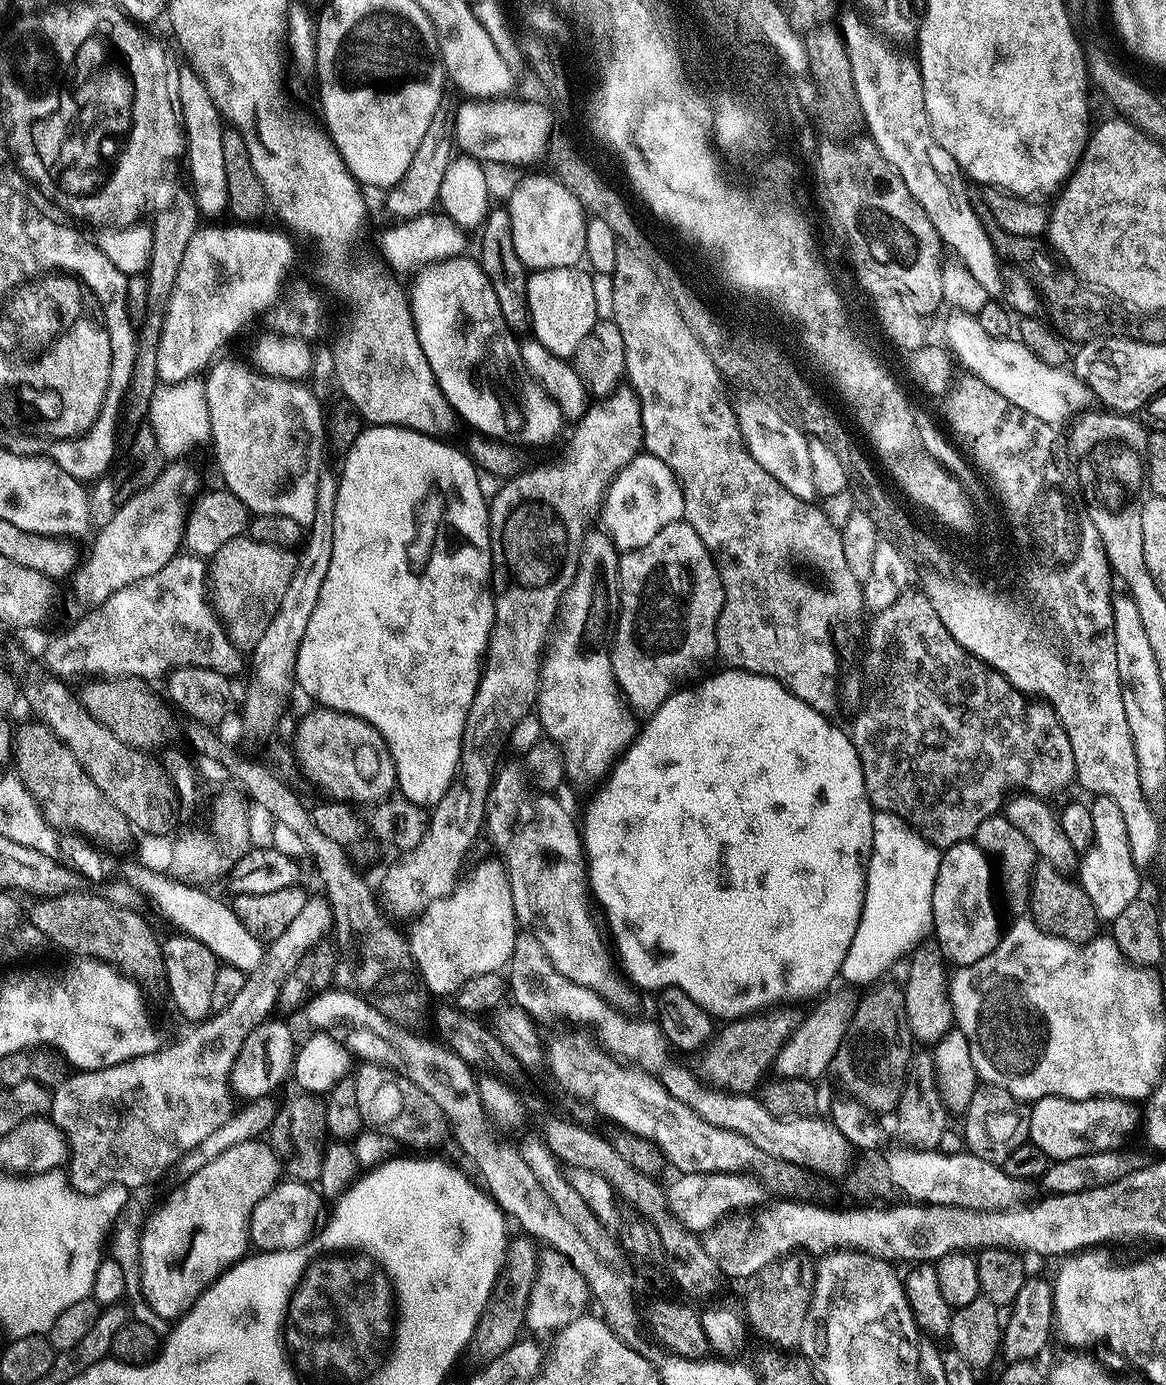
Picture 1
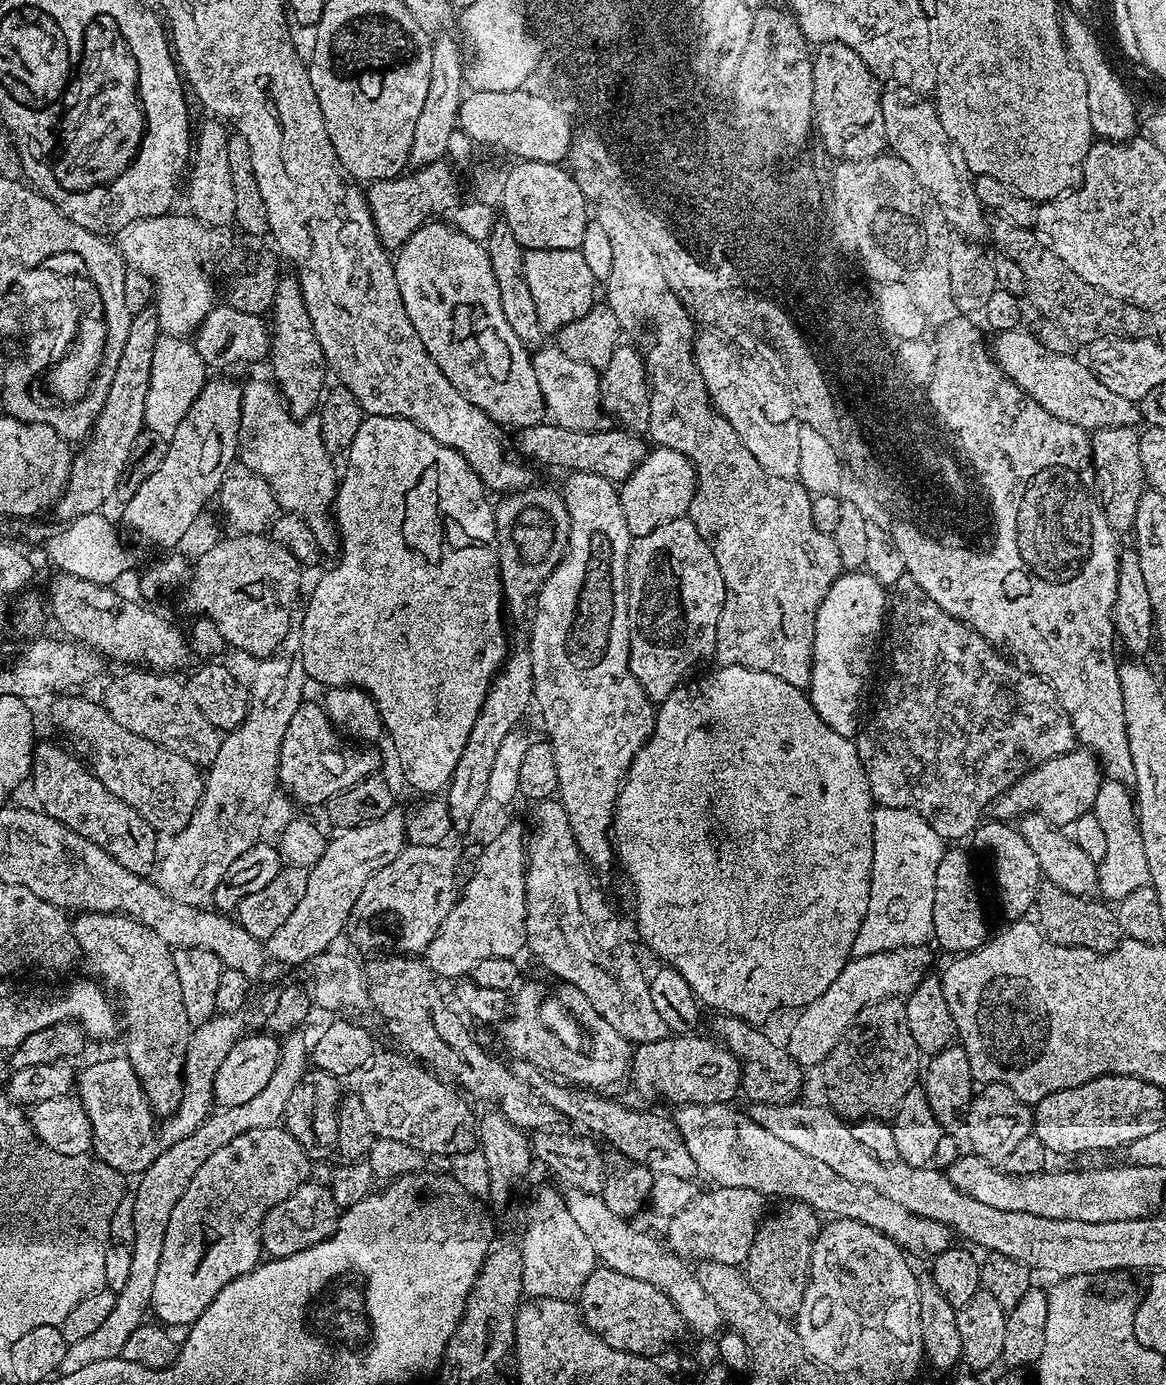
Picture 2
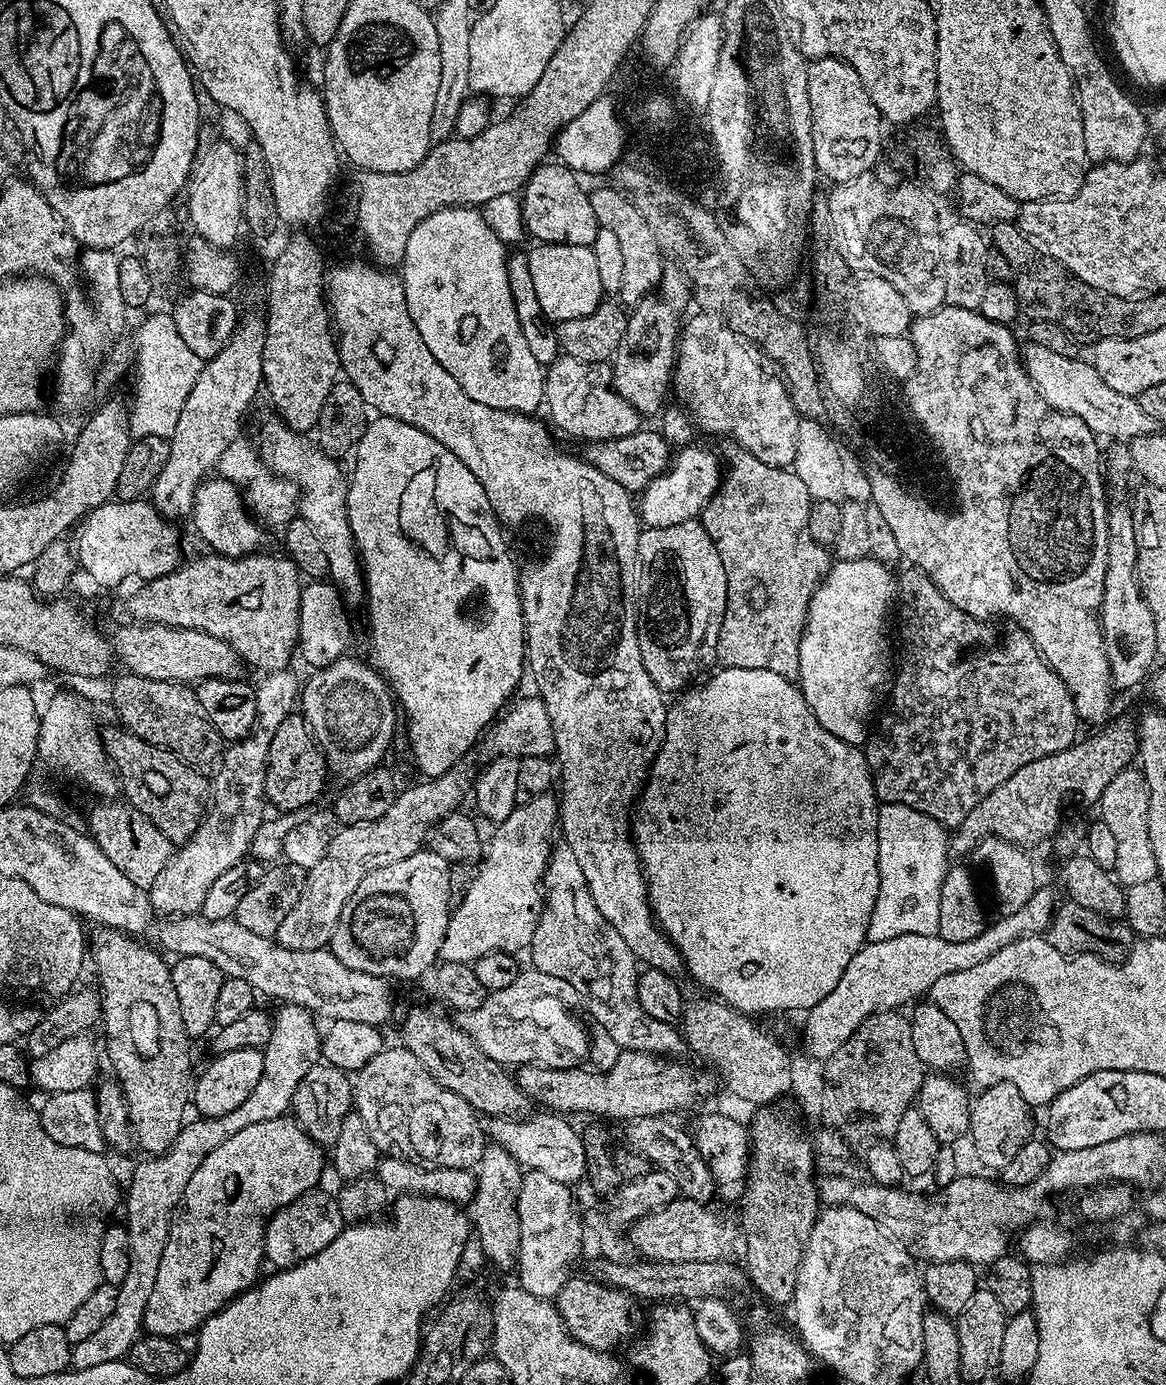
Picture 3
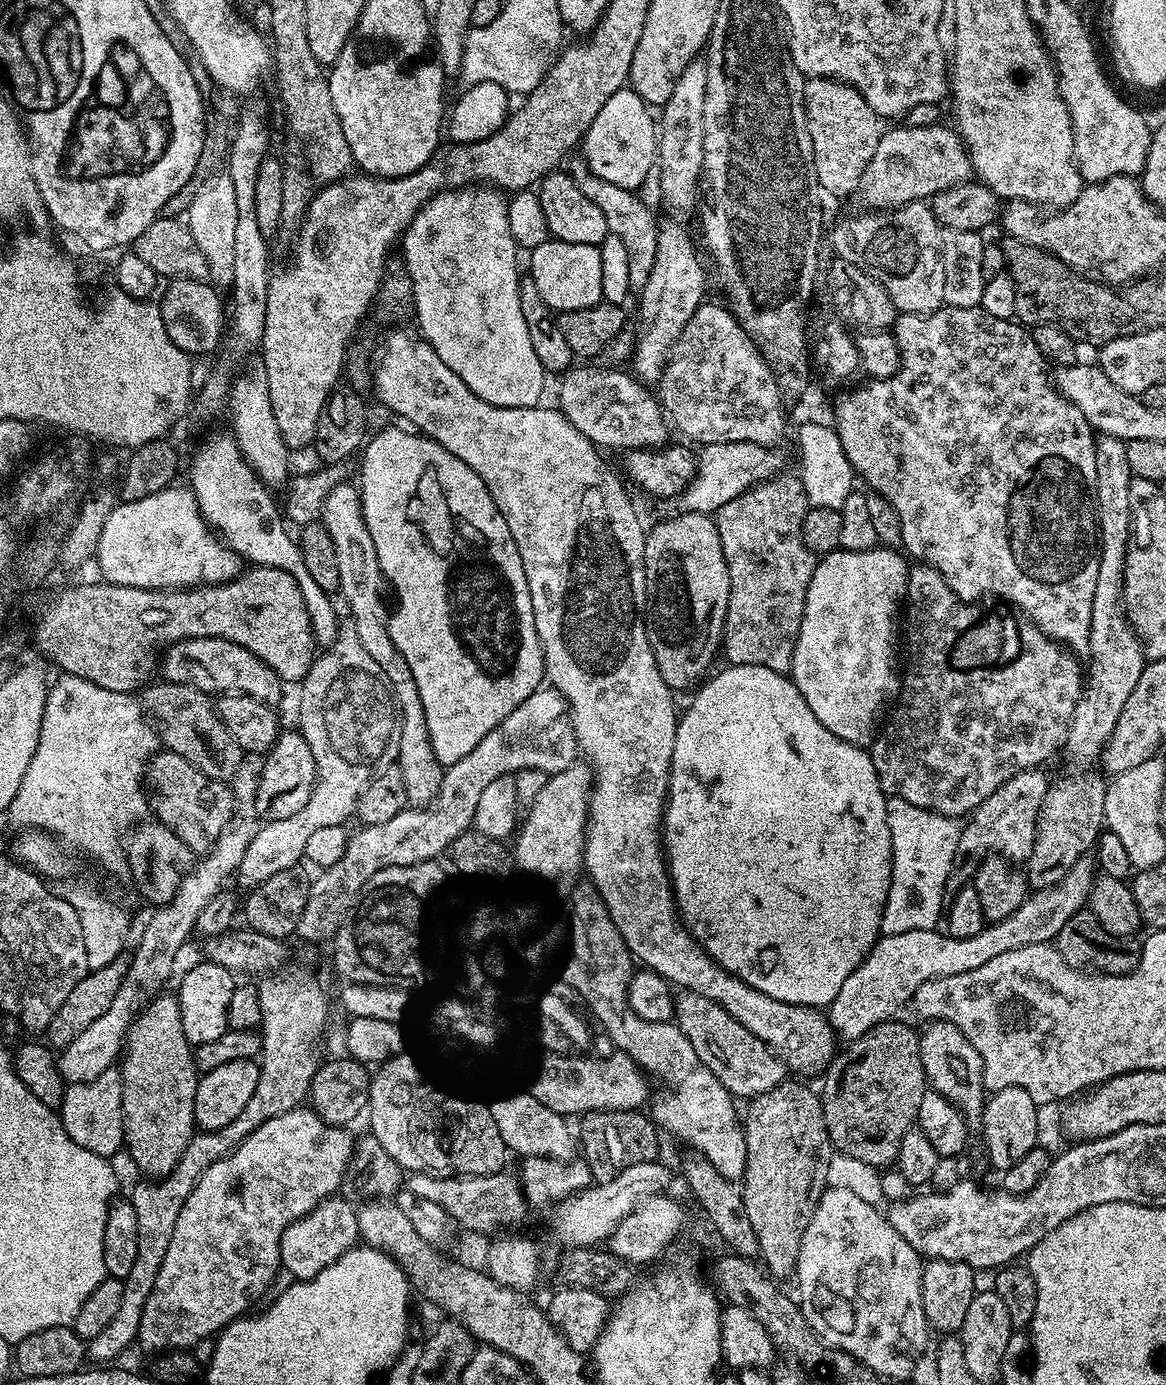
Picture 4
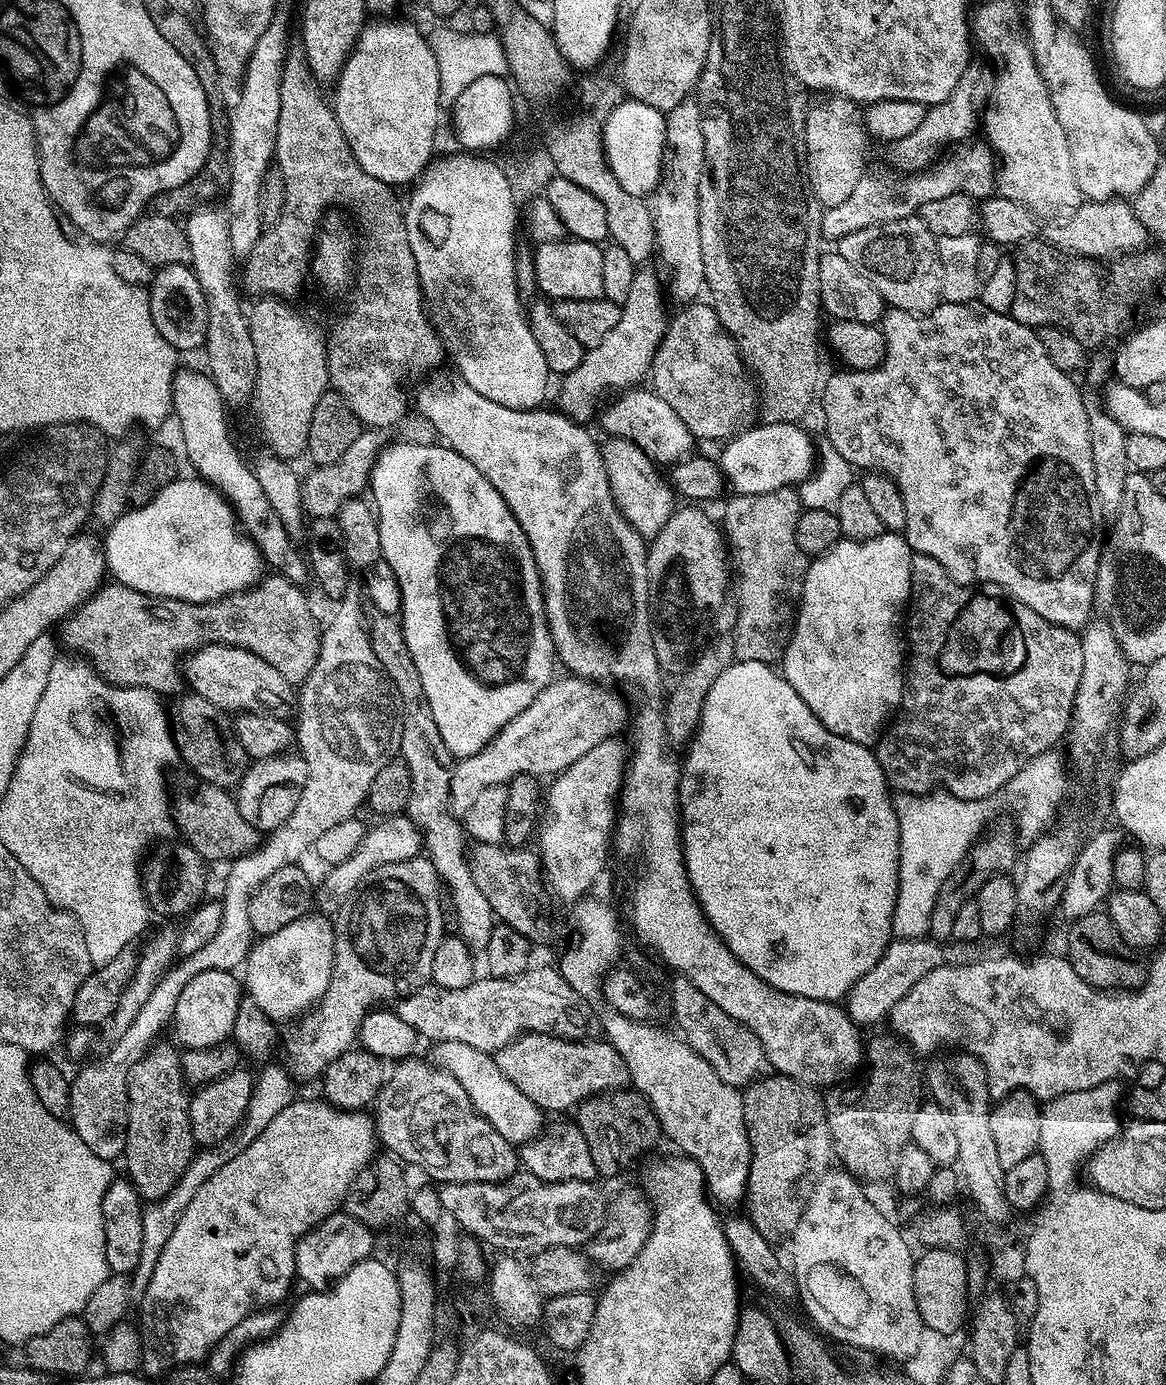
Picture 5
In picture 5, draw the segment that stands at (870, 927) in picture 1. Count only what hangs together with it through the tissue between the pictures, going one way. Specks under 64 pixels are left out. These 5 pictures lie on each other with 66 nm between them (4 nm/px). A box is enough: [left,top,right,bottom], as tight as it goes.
[892,790,992,937]

